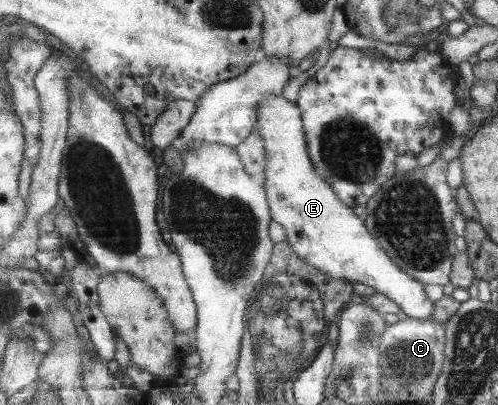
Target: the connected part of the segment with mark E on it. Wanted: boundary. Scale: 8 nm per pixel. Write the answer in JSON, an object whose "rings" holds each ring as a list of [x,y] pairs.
{"rings":[[[273,94],[259,104],[259,124],[256,126],[265,138],[268,157],[266,170],[261,178],[267,190],[272,218],[284,226],[286,238],[292,243],[294,250],[306,262],[325,272],[332,278],[341,278],[354,283],[365,284],[370,291],[377,291],[388,298],[394,299],[402,307],[402,317],[425,319],[432,317],[435,302],[428,299],[424,292],[424,282],[416,280],[404,272],[380,246],[375,235],[367,229],[364,221],[360,220],[354,210],[346,206],[336,196],[334,189],[315,171],[314,163],[308,155],[308,143],[303,125],[303,112],[296,101],[290,101],[282,96]]]}

